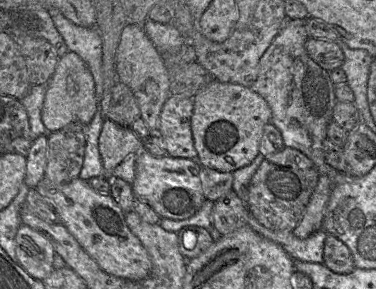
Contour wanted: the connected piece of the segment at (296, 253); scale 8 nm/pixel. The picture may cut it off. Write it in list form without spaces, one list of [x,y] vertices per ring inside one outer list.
[[[248,210],[248,225],[263,237],[279,244],[294,260],[323,264],[324,243],[327,233],[320,229],[301,239],[292,231],[272,231],[261,225]]]

